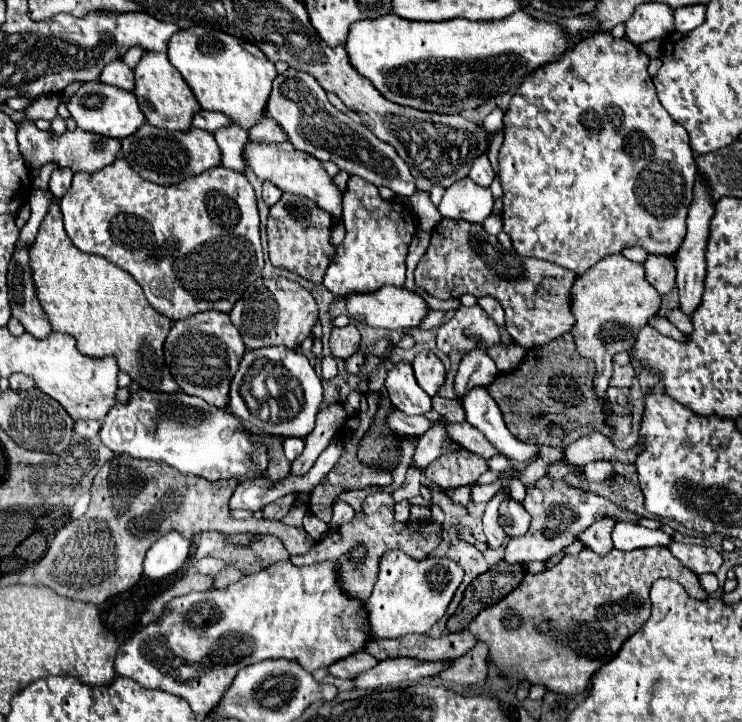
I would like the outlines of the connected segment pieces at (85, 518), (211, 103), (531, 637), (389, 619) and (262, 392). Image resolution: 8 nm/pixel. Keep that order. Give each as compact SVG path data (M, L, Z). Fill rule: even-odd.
M125 454L115 456L93 478L91 504L87 512L81 518L65 526L63 530L65 536L55 536L47 554L35 566L35 578L41 586L49 586L61 596L81 600L81 602L103 604L109 596L129 590L141 578L147 550L151 548L155 540L159 540L169 530L177 530L185 536L193 536L205 530L217 530L225 534L277 534L285 542L285 548L291 552L291 556L307 554L315 546L315 540L303 528L291 528L291 526L285 526L283 522L271 522L263 518L261 520L231 518L227 504L235 488L237 488L237 480L209 482L209 480L201 480L199 476L181 474L175 468L169 468L165 464L153 464L153 460L137 460ZM111 540L113 540L115 552L107 552L107 542L111 544Z
M193 26L179 30L169 40L167 54L203 110L225 114L233 124L245 128L245 132L249 132L253 124L265 120L265 104L269 102L269 92L273 80L277 78L277 70L255 44L227 32Z
M665 546L637 548L631 552L613 548L605 556L599 556L591 548L585 548L579 554L563 556L561 564L555 564L543 574L527 574L523 582L515 590L511 590L501 602L479 612L475 620L465 628L465 632L475 636L477 642L487 644L489 662L501 672L505 682L529 682L531 686L541 684L549 692L571 696L589 688L593 672L609 662L617 654L621 644L631 634L635 634L649 618L649 588L659 578L671 578L681 582L691 598L707 598L707 592L701 588L699 578L689 568L685 568Z
M401 550L385 552L381 558L379 580L365 604L371 636L399 638L405 634L427 634L431 626L445 614L461 580L463 568L449 558L413 560Z
M271 346L245 352L237 374L231 380L229 390L229 408L231 412L247 420L249 424L263 428L265 434L273 436L307 436L315 426L315 416L323 402L323 386L313 366L301 352L289 352L285 346ZM289 364L289 368L287 368ZM283 384L289 406L283 402ZM277 404L277 406L275 406Z

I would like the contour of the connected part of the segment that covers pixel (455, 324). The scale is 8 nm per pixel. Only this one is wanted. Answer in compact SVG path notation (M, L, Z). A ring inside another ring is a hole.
M459 306L455 316L437 332L437 348L445 354L489 348L493 344L499 344L499 330L481 306Z

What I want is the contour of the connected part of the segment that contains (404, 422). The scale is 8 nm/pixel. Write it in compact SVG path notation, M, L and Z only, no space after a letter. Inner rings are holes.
M393 410L393 414L389 416L389 426L395 434L399 436L421 436L423 432L427 432L433 422L427 420L425 416L405 416L399 410Z

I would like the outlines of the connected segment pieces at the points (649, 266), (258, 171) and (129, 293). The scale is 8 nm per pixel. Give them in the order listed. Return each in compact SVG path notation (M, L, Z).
M649 254L643 262L645 278L659 294L669 294L675 288L675 262L669 256Z
M247 140L245 148L243 148L243 160L245 160L245 166L251 168L261 182L269 180L281 192L307 196L315 204L319 204L323 210L327 210L333 218L341 216L341 192L331 182L331 176L325 172L323 164L317 158L309 156L307 152L301 152L301 150L293 148L293 144L289 144L289 142L253 144L251 140Z
M51 200L29 250L29 266L35 294L55 332L73 336L83 354L93 358L115 356L119 368L145 390L177 392L177 384L163 358L163 342L171 330L171 320L147 304L141 286L131 274L103 256L85 254L73 246L63 230L61 210L55 200Z

